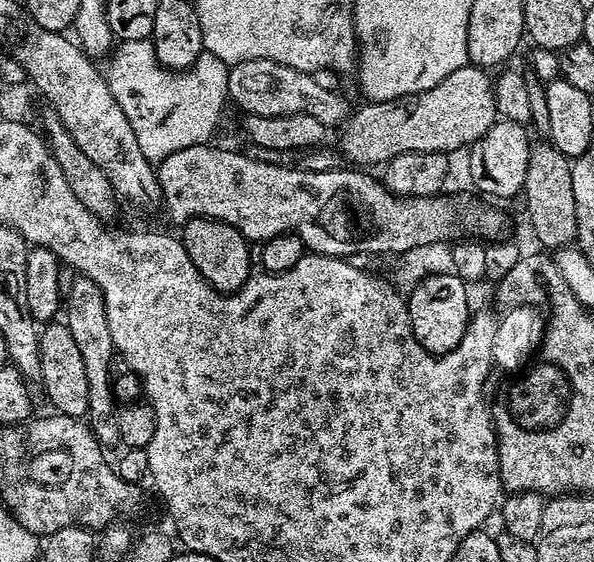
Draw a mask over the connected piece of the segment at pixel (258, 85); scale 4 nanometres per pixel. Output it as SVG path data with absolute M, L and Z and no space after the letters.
M257 59L243 61L230 68L228 73L228 96L230 102L235 102L237 106L247 115L260 115L261 117L281 117L282 115L308 115L313 117L324 128L338 128L347 122L349 118L349 106L347 99L343 95L338 95L335 91L330 91L323 83L318 83L314 74L299 72L289 65L283 65L275 60Z

